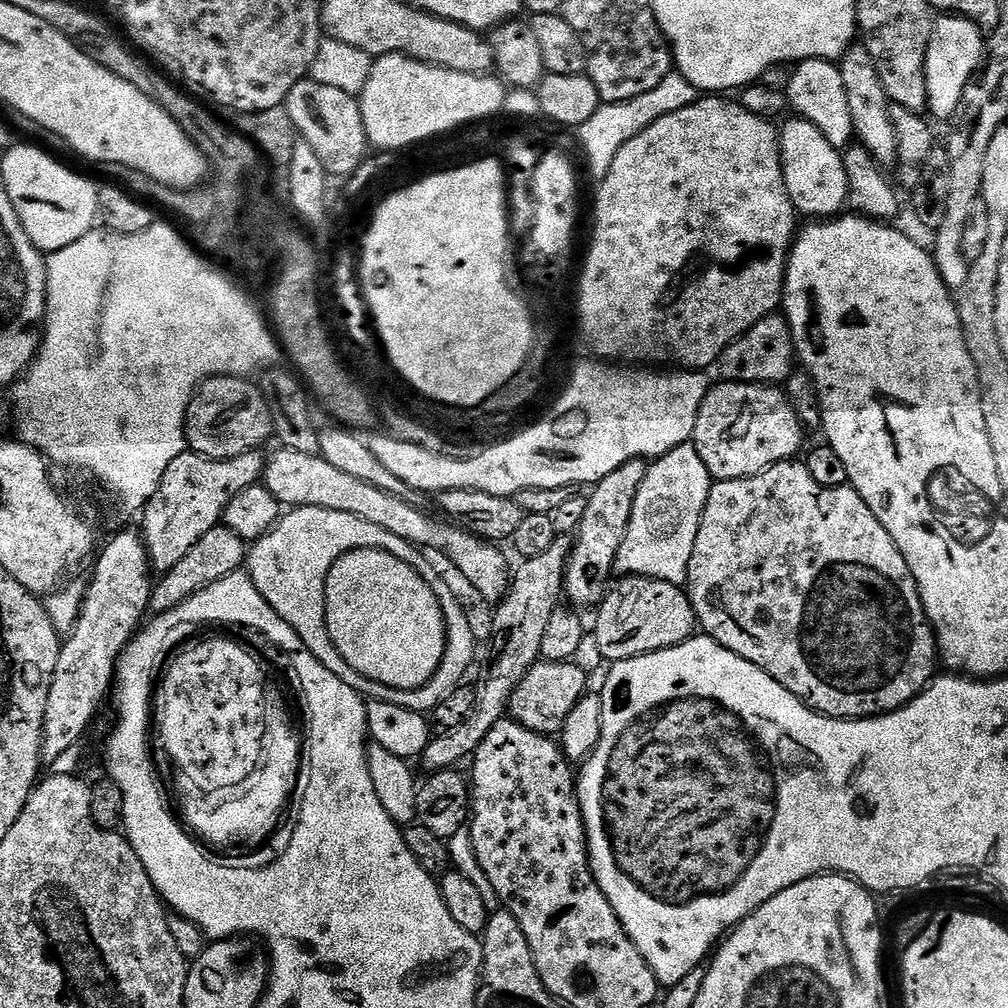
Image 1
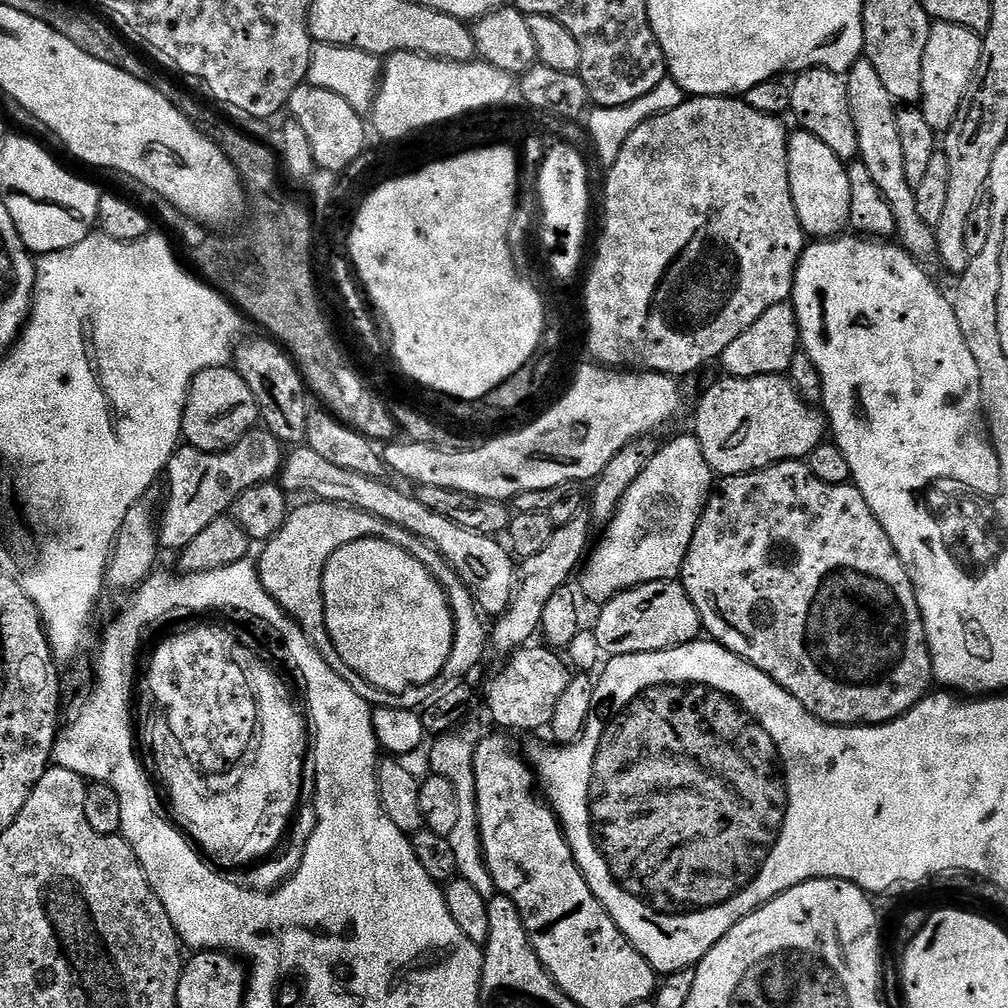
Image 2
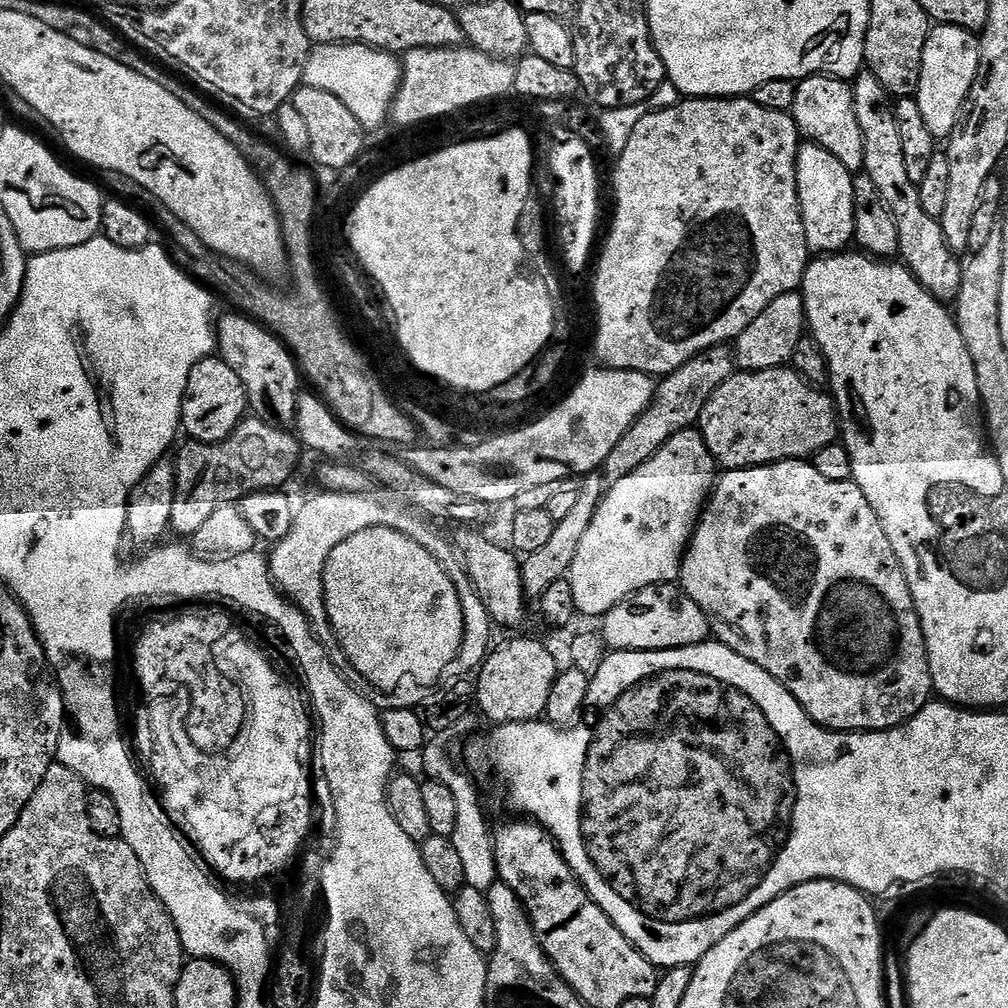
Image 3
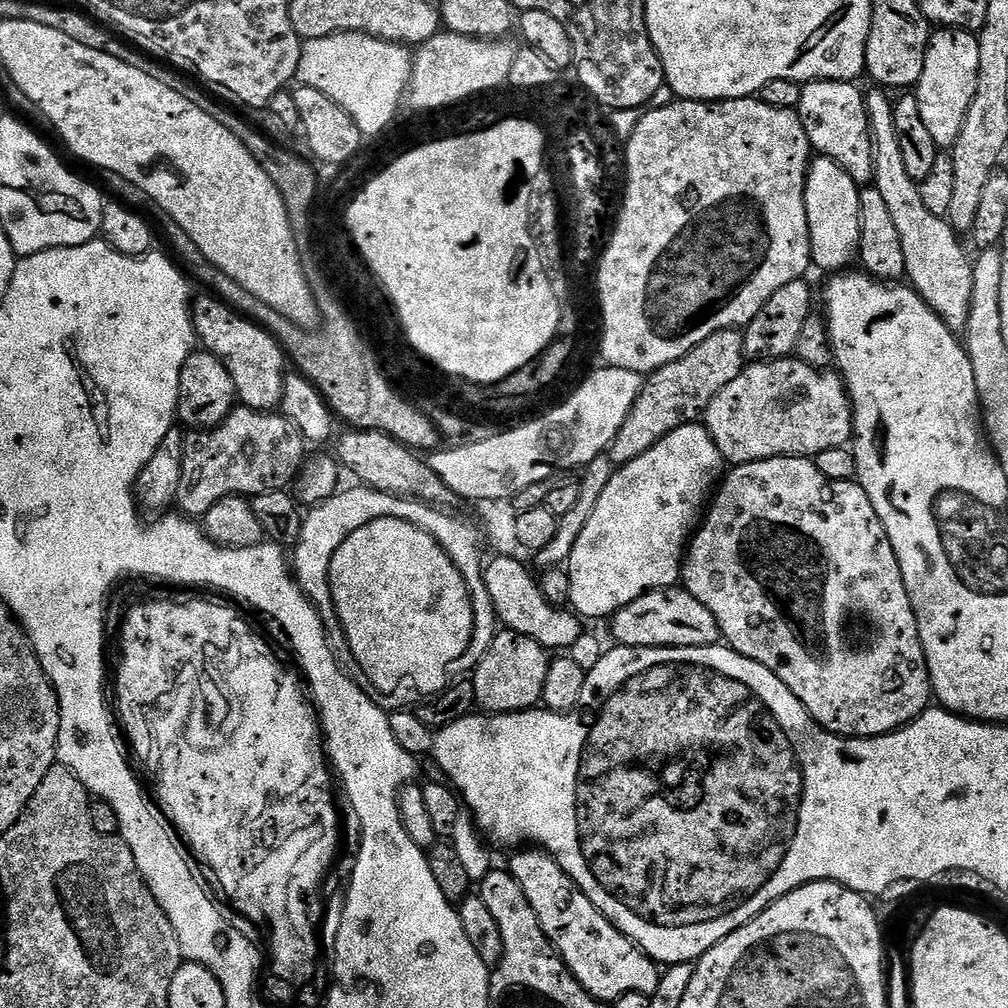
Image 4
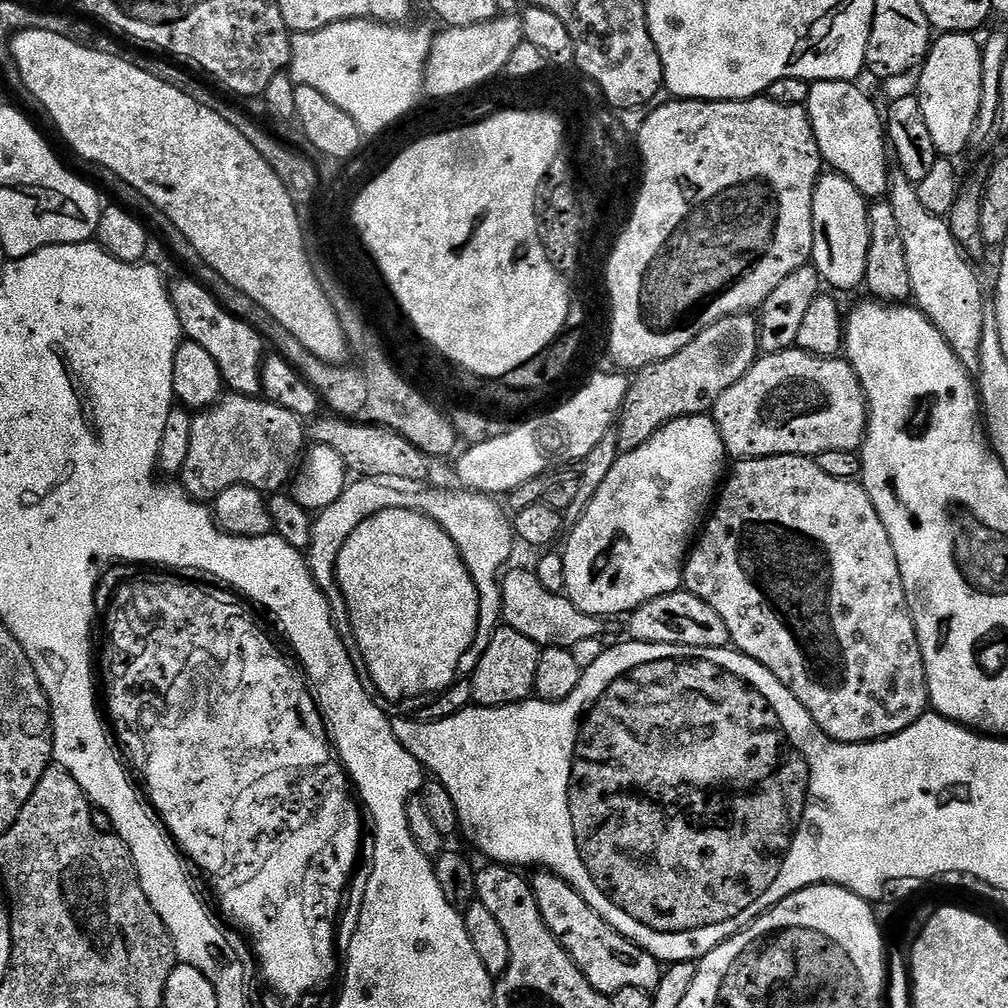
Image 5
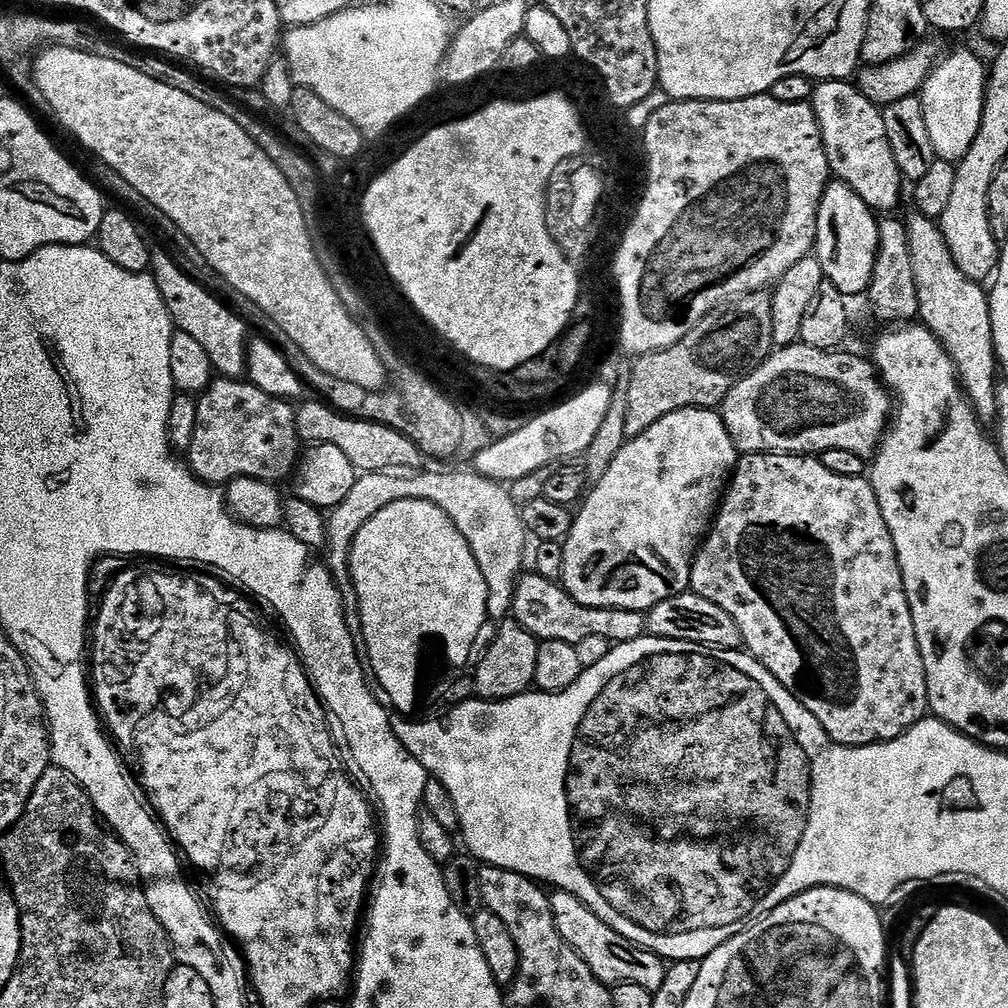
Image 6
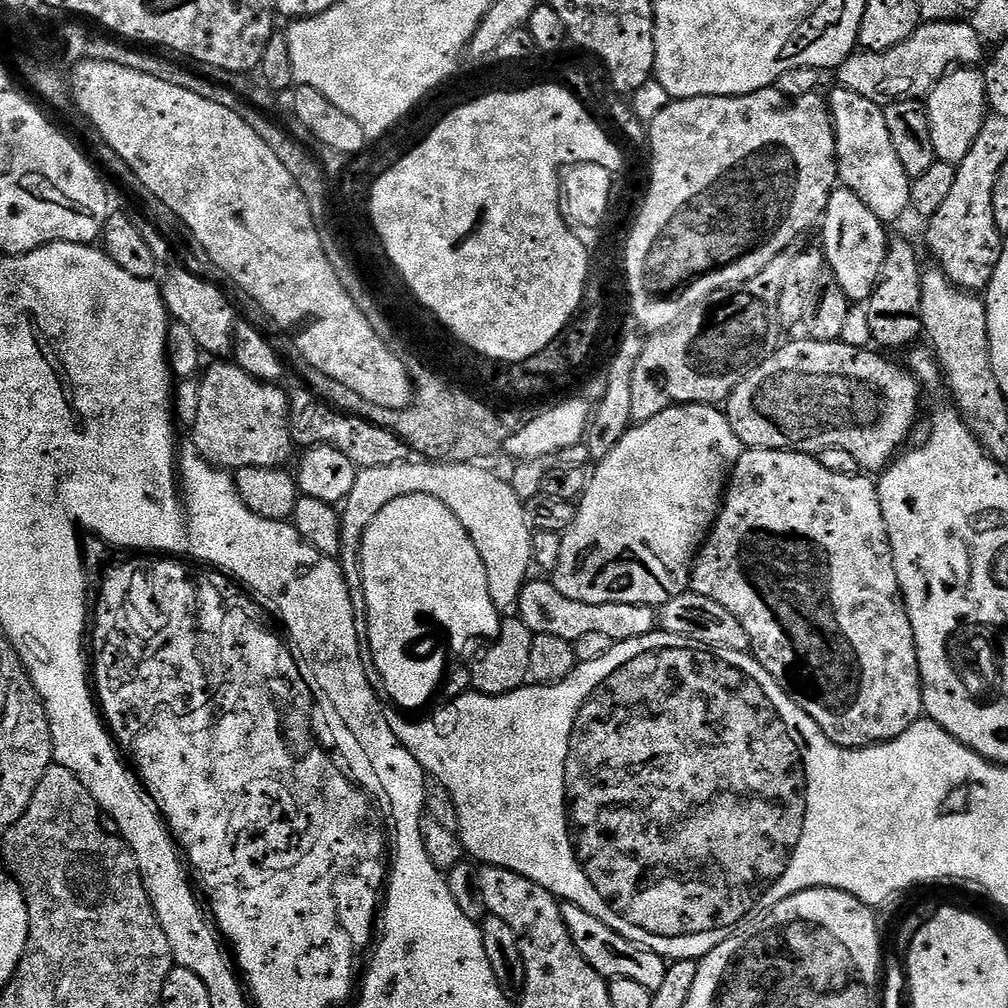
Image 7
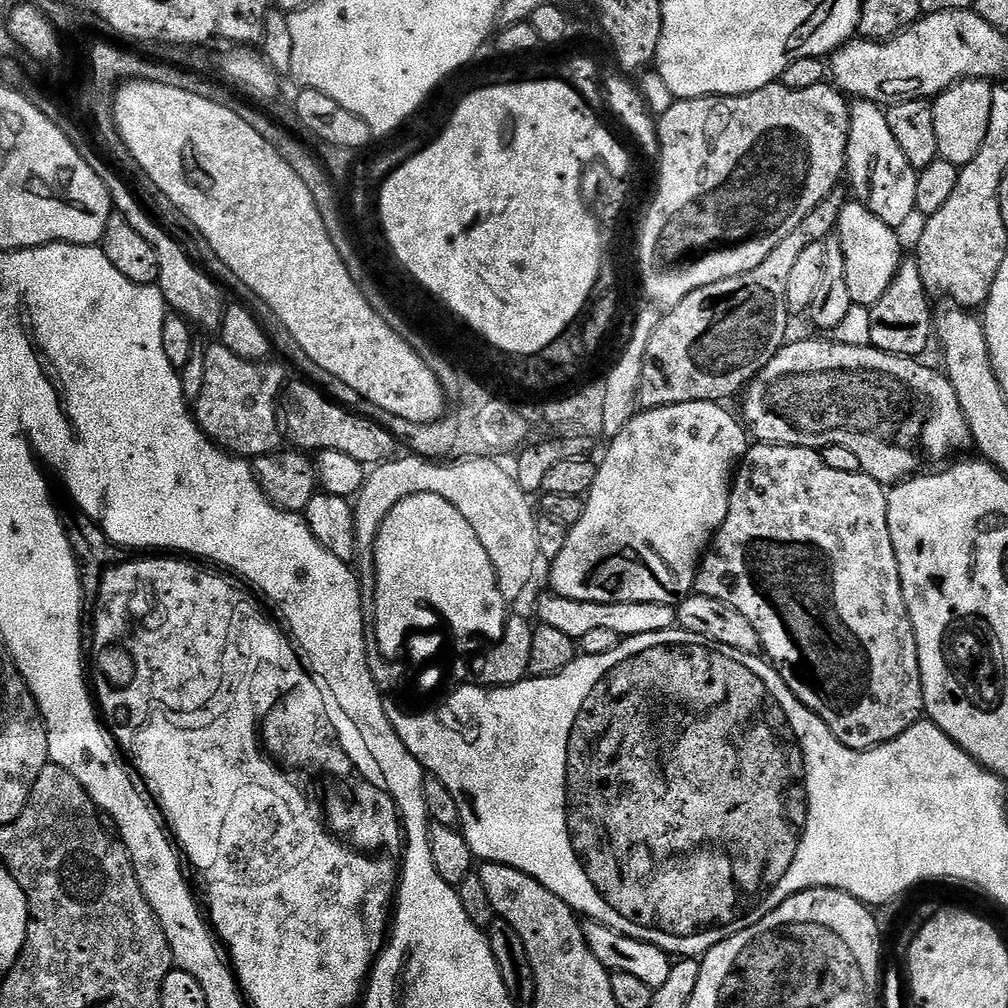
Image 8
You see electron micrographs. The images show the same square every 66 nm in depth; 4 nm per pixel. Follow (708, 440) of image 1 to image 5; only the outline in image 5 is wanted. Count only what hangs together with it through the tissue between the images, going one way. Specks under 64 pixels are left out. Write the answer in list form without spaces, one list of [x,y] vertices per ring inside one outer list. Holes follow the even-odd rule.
[[[801,348],[761,355],[756,364],[718,398],[710,413],[722,434],[724,451],[737,461],[757,460],[759,456],[806,456],[815,458],[826,451],[856,452],[868,429],[868,400],[860,379],[847,359],[815,356]]]

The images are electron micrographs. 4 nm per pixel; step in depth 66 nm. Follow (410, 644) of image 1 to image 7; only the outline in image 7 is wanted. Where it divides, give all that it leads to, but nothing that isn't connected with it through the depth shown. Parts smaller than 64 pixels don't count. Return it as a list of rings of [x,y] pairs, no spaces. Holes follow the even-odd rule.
[[[406,494],[382,506],[378,518],[370,522],[362,538],[360,573],[364,587],[362,612],[368,615],[366,648],[370,653],[370,664],[378,677],[383,699],[401,710],[420,708],[437,695],[432,688],[420,688],[420,680],[412,680],[412,660],[408,660],[408,652],[404,652],[408,640],[416,640],[420,632],[436,632],[437,637],[443,638],[449,649],[456,653],[479,636],[495,638],[500,632],[502,612],[490,596],[490,582],[478,546],[474,546],[466,526],[458,522],[450,506],[430,494]]]

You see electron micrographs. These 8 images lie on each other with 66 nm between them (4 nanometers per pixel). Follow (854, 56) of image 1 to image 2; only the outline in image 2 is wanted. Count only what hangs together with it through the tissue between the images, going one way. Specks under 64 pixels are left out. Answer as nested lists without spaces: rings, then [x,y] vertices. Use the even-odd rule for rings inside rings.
[[[859,59],[844,76],[846,82],[846,98],[850,98],[850,115],[854,117],[854,130],[858,130],[858,157],[859,163],[866,166],[866,170],[874,177],[878,190],[882,190],[882,198],[890,202],[890,210],[894,210],[896,219],[896,236],[900,247],[904,248],[915,260],[928,262],[936,256],[936,233],[933,225],[922,222],[918,215],[918,202],[916,201],[916,189],[910,186],[906,178],[904,168],[902,141],[898,134],[898,105],[896,99],[886,91],[886,86],[880,81],[878,70],[866,59]]]

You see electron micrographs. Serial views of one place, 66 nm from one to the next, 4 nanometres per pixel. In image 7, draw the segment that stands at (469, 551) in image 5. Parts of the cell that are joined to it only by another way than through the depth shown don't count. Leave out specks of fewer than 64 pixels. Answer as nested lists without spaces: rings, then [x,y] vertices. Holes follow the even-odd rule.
[[[423,458],[417,459],[415,462],[417,464],[403,460],[394,466],[370,466],[359,469],[354,478],[354,490],[350,490],[350,494],[343,501],[340,522],[342,546],[338,560],[344,569],[348,586],[352,590],[353,601],[360,602],[364,598],[362,574],[360,573],[360,547],[370,522],[374,522],[374,518],[378,518],[379,512],[382,511],[382,506],[386,506],[386,502],[394,502],[394,498],[402,498],[406,494],[430,494],[446,506],[450,506],[450,510],[458,518],[458,522],[462,522],[462,526],[466,526],[474,546],[478,546],[478,554],[482,554],[482,562],[486,566],[486,574],[490,582],[490,596],[494,598],[496,608],[515,609],[520,602],[520,592],[529,579],[528,571],[533,571],[534,568],[532,562],[534,528],[530,523],[525,501],[520,500],[518,494],[514,494],[511,483],[505,477],[503,480],[502,477],[495,476],[490,469],[480,468],[484,466],[479,463],[451,464],[449,462],[429,462]]]

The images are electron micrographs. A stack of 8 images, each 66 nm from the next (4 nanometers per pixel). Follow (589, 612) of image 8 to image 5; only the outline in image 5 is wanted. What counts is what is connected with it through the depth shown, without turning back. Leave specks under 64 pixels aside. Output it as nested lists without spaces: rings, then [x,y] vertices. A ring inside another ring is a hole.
[[[509,567],[503,573],[500,589],[504,611],[503,623],[539,644],[541,649],[573,648],[586,638],[600,638],[605,635],[605,621],[601,617],[578,610],[578,606],[574,606],[574,602],[569,600],[567,595],[546,590],[546,586],[538,582],[535,571],[528,569],[527,572],[524,568]]]

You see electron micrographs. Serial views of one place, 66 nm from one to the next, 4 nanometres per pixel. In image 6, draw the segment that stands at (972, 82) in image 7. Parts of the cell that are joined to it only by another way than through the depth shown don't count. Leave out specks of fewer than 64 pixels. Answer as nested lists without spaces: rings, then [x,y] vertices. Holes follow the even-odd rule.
[[[960,48],[949,56],[941,55],[937,59],[935,68],[918,93],[937,160],[959,162],[966,158],[966,150],[974,146],[974,138],[978,138],[978,126],[982,126],[988,74],[986,64],[968,48]]]

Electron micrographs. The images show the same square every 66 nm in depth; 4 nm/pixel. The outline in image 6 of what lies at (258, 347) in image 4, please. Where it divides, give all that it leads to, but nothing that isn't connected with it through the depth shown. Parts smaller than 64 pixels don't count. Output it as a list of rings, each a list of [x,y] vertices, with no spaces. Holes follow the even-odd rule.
[[[153,251],[150,274],[155,278],[158,290],[166,302],[166,310],[172,315],[177,329],[191,334],[206,349],[213,369],[224,378],[240,378],[248,371],[249,325],[243,317],[222,299],[219,300],[203,283],[193,279],[181,268],[171,251]]]

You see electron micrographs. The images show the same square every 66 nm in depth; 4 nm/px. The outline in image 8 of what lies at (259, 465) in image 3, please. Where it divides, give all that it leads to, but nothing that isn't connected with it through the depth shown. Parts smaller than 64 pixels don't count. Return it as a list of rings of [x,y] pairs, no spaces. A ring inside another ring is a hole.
[[[219,342],[209,343],[204,349],[204,357],[206,382],[202,386],[202,394],[194,401],[194,415],[200,429],[234,456],[257,458],[277,451],[282,444],[278,405],[286,384],[285,365],[240,358],[234,350]]]

